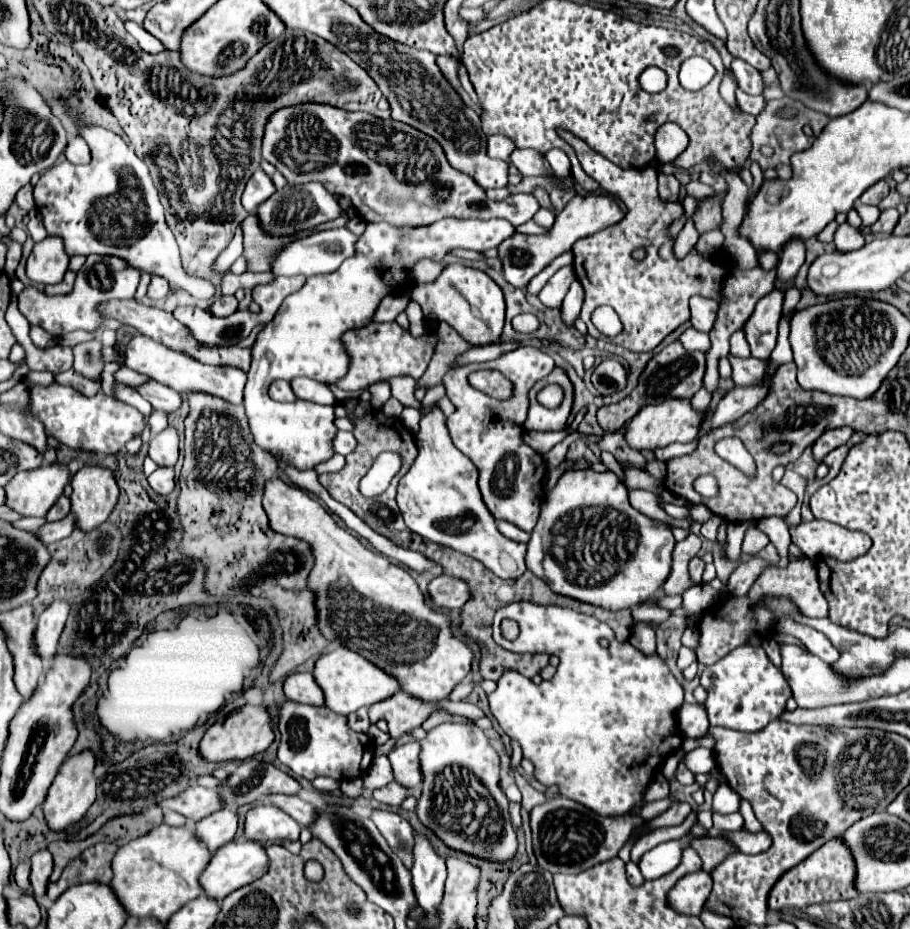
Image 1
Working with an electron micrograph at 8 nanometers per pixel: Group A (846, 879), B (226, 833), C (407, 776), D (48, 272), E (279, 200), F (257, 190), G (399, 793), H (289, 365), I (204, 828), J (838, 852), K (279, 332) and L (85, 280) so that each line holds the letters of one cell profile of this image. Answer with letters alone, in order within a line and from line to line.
A J
B I
C
D
E
F
G
H K
L

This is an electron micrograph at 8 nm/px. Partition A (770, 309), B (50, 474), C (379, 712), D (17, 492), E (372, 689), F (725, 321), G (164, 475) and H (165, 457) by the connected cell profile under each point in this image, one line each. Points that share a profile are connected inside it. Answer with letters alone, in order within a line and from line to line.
A
B D
C
E
F
G
H

